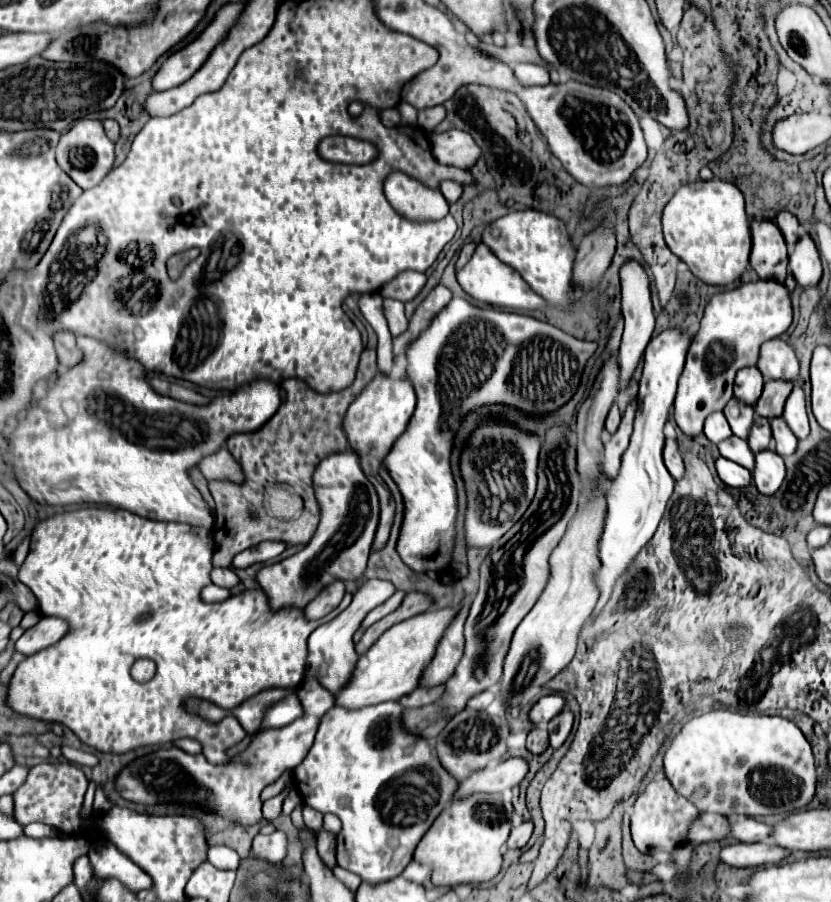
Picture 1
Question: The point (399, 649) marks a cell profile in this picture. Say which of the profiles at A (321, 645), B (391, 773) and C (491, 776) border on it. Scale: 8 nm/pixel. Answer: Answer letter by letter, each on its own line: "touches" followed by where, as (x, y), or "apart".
A: touches (351, 676)
B: touches (366, 704)
C: apart

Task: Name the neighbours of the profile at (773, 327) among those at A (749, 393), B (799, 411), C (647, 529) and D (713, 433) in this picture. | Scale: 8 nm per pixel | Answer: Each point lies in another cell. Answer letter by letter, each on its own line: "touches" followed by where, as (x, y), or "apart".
A: touches (735, 375)
B: apart
C: touches (679, 376)
D: touches (707, 417)

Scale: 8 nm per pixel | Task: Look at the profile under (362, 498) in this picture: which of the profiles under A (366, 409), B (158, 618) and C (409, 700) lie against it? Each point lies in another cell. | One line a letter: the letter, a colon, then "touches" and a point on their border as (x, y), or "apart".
A: touches (359, 462)
B: touches (282, 606)
C: apart

